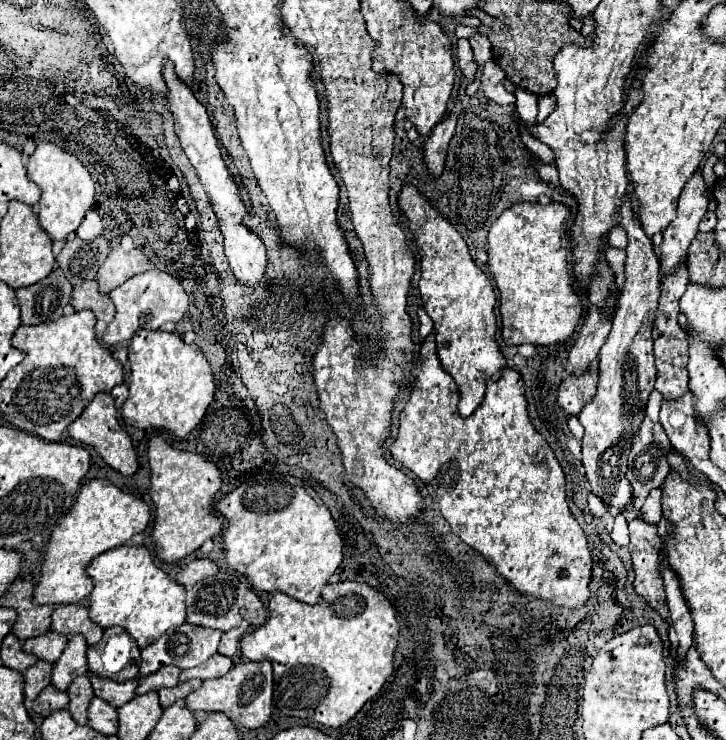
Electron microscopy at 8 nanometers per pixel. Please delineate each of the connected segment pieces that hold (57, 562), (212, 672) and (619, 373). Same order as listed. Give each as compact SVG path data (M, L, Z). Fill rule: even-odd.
M90 480L82 484L72 510L52 532L46 544L40 578L32 592L32 602L36 606L44 604L54 606L54 604L78 604L80 600L84 600L92 588L86 576L88 562L106 550L124 546L134 534L146 530L148 522L150 522L150 508L144 500L118 490L108 480Z
M216 654L210 660L206 660L204 664L190 668L190 670L182 670L180 672L180 682L186 682L190 678L200 678L200 680L210 680L210 678L220 678L224 676L228 670L232 668L232 660L228 656Z
M630 194L622 206L622 228L628 232L624 266L626 284L620 294L620 306L612 322L610 336L598 352L598 392L578 416L580 424L584 426L582 466L586 468L590 490L612 512L626 512L632 500L632 488L626 480L626 458L630 452L630 436L638 430L642 416L646 416L646 402L654 390L656 366L652 352L652 320L660 296L660 266L652 248L652 240L642 232L642 228L638 228L638 220L634 220Z

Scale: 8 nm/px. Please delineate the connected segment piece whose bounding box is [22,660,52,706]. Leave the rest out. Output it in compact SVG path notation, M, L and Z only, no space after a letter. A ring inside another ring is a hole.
M38 660L30 670L26 670L22 676L24 676L24 702L26 706L30 704L30 700L34 700L50 682L50 668L52 664L46 664L42 660Z

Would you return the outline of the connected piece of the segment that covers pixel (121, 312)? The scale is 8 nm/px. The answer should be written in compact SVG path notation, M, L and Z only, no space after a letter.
M156 268L150 272L142 272L138 276L132 276L122 286L114 288L108 296L116 306L116 316L102 334L102 342L106 346L128 344L130 336L134 336L138 328L158 330L164 322L178 322L188 310L188 294L184 292L182 284L174 276Z

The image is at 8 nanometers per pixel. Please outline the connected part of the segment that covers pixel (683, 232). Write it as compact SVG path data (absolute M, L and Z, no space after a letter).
M696 170L682 190L676 208L676 218L670 222L670 228L666 228L664 232L664 242L660 246L662 274L670 274L676 268L676 264L682 258L686 258L688 246L698 232L698 222L702 220L708 208L708 196L704 194L706 190L708 186L702 178L702 172Z

